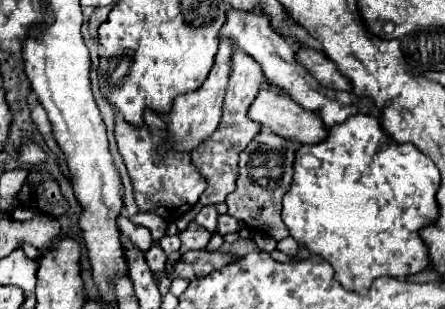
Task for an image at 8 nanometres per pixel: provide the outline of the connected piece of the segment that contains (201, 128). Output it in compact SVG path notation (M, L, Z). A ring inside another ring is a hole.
M222 39L220 41L220 49L216 53L216 63L208 75L208 79L204 81L204 85L194 91L194 93L186 93L174 99L174 107L168 113L168 131L170 131L170 141L176 143L178 151L192 151L194 147L198 147L206 137L210 137L214 133L214 129L220 123L222 117L222 103L224 103L224 93L228 87L228 77L230 77L230 57L234 53L234 41L232 39Z

